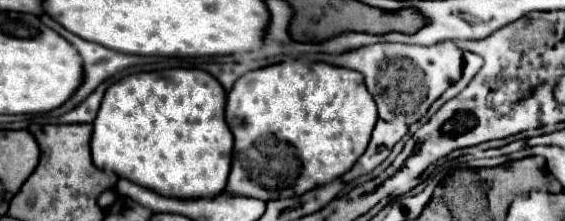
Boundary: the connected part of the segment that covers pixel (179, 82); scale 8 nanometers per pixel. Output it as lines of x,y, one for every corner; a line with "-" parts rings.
169,69
163,71
163,75
159,71
151,71
151,73
133,73
123,77
125,81
117,81
113,83
101,101
101,109
97,113
97,119
93,121
93,137
91,137
91,155
93,161
99,169
105,171
113,171
119,177
125,177
137,185
143,185
147,189
153,189
165,197
179,197
179,199
199,199
199,197
213,197
219,195
225,187
227,187
227,177
231,171
231,151
233,151
233,137
231,131
225,123
225,99
227,99
227,91
223,89
223,85
207,71
203,69

